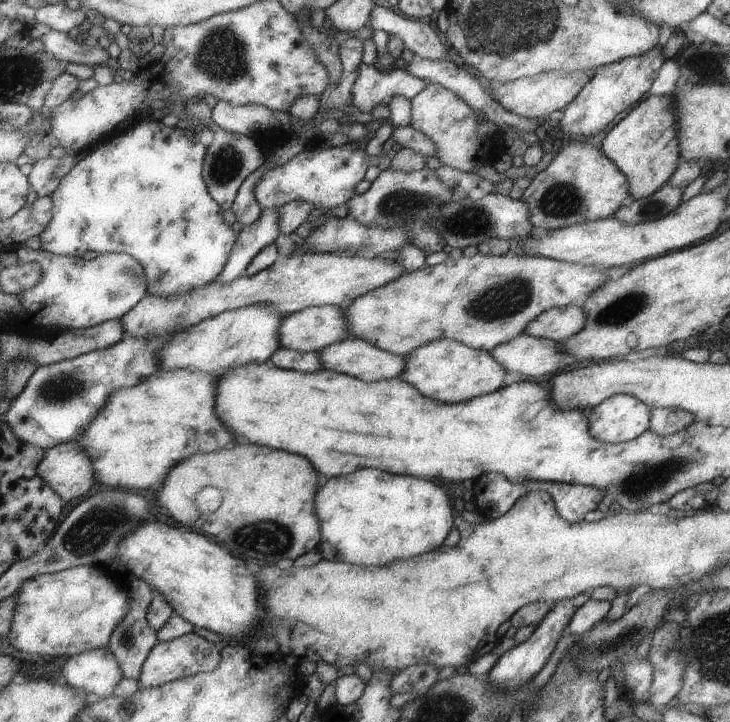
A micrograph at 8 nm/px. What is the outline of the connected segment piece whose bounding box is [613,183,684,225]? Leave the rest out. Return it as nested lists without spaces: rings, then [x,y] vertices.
[[[667,183],[651,196],[634,199],[629,206],[622,206],[613,217],[632,225],[654,221],[678,208],[682,203],[683,191],[679,186]]]

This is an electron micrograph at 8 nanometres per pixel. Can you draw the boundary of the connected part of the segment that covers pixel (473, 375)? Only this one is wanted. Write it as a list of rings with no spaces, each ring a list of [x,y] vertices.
[[[443,339],[420,346],[408,357],[400,379],[414,386],[427,398],[444,403],[462,403],[503,388],[507,369],[495,360],[491,352],[474,349],[463,343]]]

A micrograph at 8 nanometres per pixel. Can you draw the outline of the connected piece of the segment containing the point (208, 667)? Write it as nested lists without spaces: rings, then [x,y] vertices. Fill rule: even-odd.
[[[194,631],[171,641],[157,642],[150,650],[140,673],[139,688],[159,687],[196,673],[212,672],[220,664],[220,650],[216,644]]]

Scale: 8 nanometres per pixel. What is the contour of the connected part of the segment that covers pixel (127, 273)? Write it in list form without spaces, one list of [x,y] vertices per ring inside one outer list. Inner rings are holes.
[[[20,247],[18,265],[38,262],[42,277],[34,287],[19,294],[24,310],[36,310],[36,323],[60,331],[93,328],[111,319],[122,319],[147,294],[147,277],[142,264],[127,253],[100,253],[94,260],[56,255]]]

